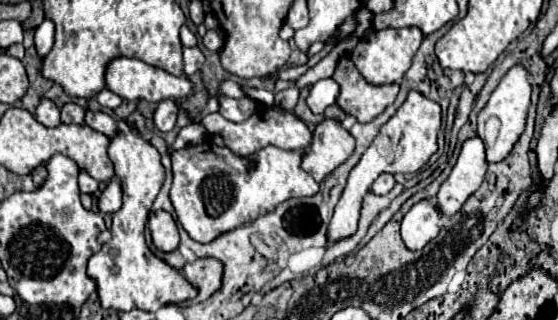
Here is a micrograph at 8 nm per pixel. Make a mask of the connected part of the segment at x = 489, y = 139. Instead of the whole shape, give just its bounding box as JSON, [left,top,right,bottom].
[476,67,530,163]

